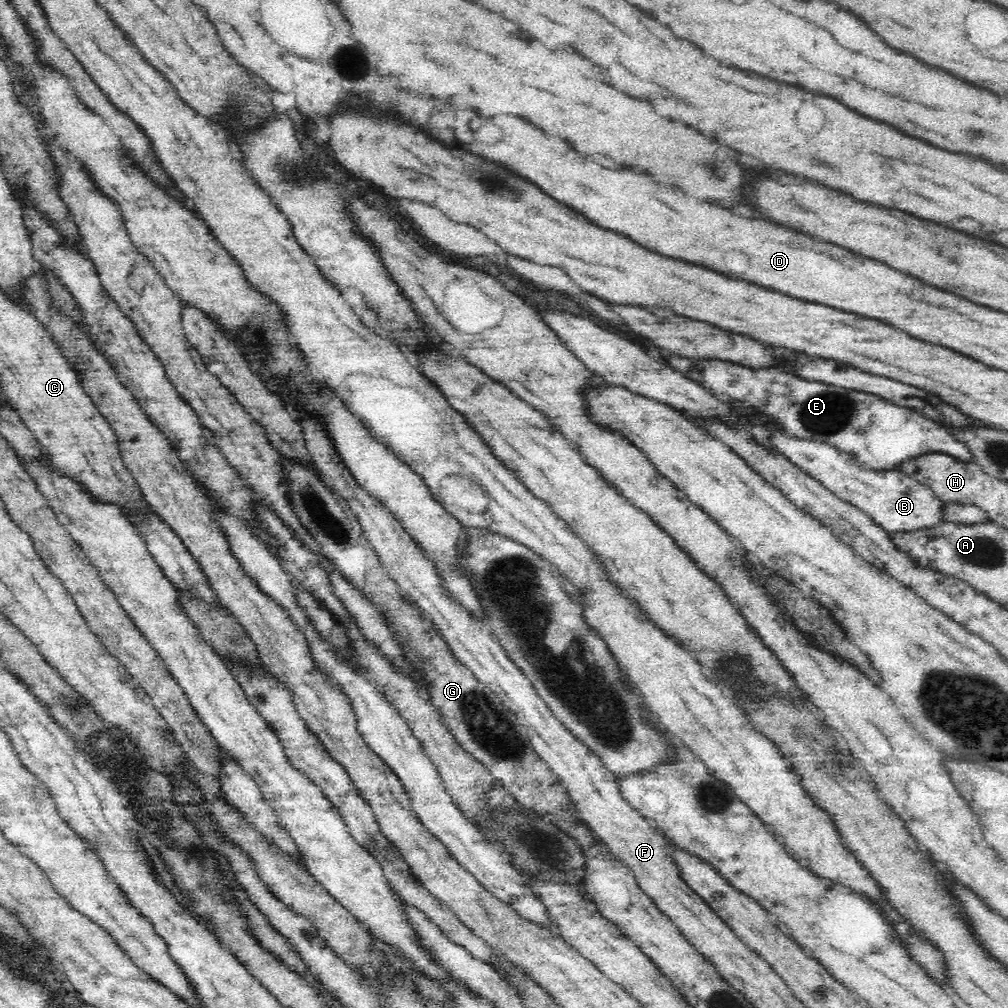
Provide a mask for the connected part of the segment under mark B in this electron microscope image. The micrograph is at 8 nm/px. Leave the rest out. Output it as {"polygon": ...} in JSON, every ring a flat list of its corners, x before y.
{"polygon":[[772,430,768,441,773,449,786,456,796,467,822,483,840,500,845,500,865,512,885,532,909,532,934,528,944,520,944,502,920,481,899,469,872,470,856,465,851,454,836,449,824,441,786,435,784,430]]}

